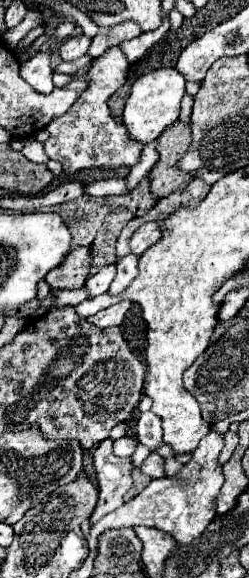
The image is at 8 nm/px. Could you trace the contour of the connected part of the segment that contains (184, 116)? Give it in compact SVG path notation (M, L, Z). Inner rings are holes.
M185 94L183 100L181 101L181 111L180 111L178 121L184 124L187 124L190 121L190 116L192 113L194 100L190 100L190 98L194 98L194 97Z

